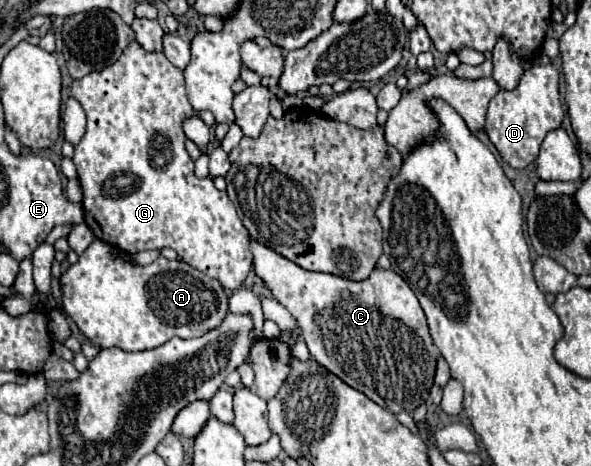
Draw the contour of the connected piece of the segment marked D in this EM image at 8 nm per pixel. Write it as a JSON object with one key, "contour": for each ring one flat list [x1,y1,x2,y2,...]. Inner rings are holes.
{"contour":[[532,66,524,72,514,90,504,90,490,100,484,130,488,128,488,138,506,164,512,168,526,168,536,160,544,136,560,128,562,120,564,110,558,94,558,70,554,66]]}

